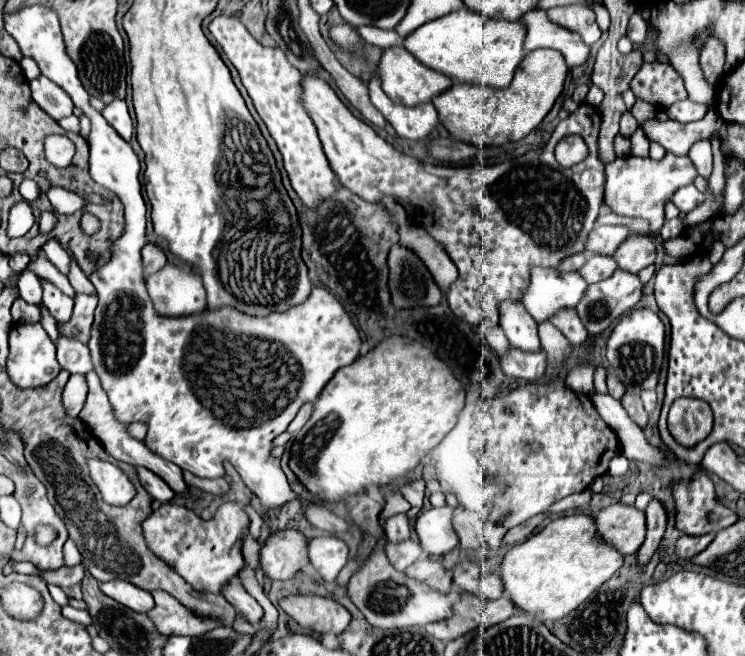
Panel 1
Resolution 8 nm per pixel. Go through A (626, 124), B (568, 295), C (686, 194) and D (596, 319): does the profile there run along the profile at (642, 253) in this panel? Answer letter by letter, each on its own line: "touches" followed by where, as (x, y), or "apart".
A: apart
B: apart
C: apart
D: touches (628, 271)

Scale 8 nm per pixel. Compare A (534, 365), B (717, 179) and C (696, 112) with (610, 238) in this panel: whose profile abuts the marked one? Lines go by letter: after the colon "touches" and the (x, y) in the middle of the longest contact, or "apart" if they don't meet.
A: apart
B: apart
C: apart

